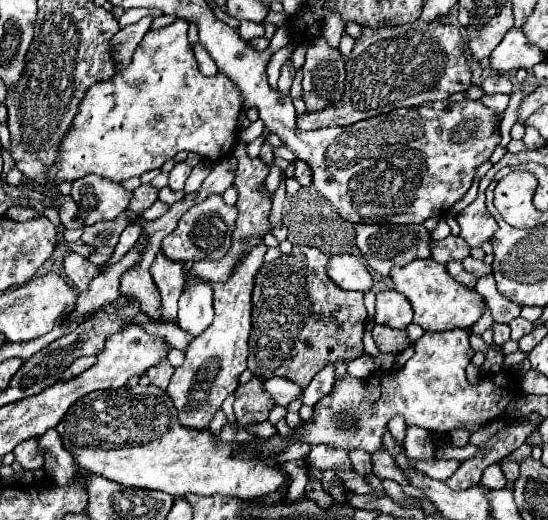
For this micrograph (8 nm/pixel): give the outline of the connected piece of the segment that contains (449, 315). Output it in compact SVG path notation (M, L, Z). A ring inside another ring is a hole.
M419 259L419 261L411 261L405 267L393 267L391 279L395 283L395 289L403 293L413 305L415 311L413 323L421 325L425 331L471 329L487 309L485 299L475 289L455 283L455 279L447 275L445 265L439 265L433 259Z

